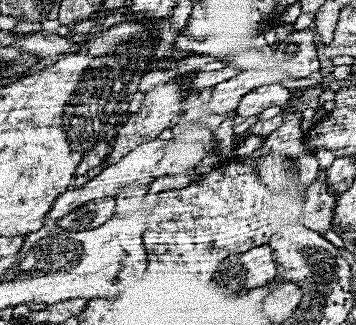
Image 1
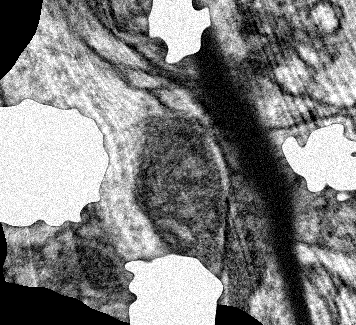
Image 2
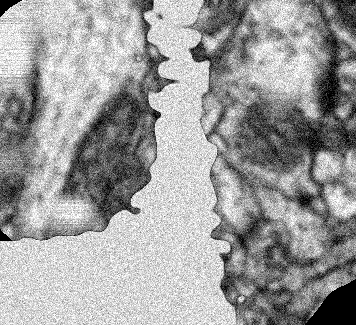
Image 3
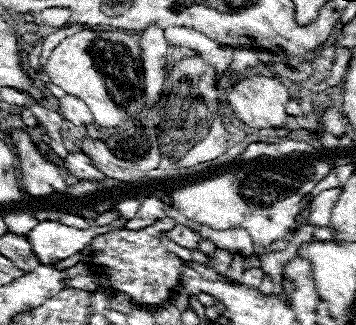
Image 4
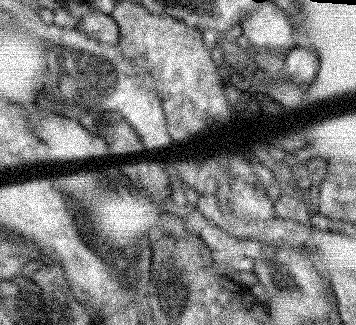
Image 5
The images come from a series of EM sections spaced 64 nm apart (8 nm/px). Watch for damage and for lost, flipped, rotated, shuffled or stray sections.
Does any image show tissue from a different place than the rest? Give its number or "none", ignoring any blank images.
4

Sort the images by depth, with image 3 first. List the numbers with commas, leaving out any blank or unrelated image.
3, 2, 5, 1

